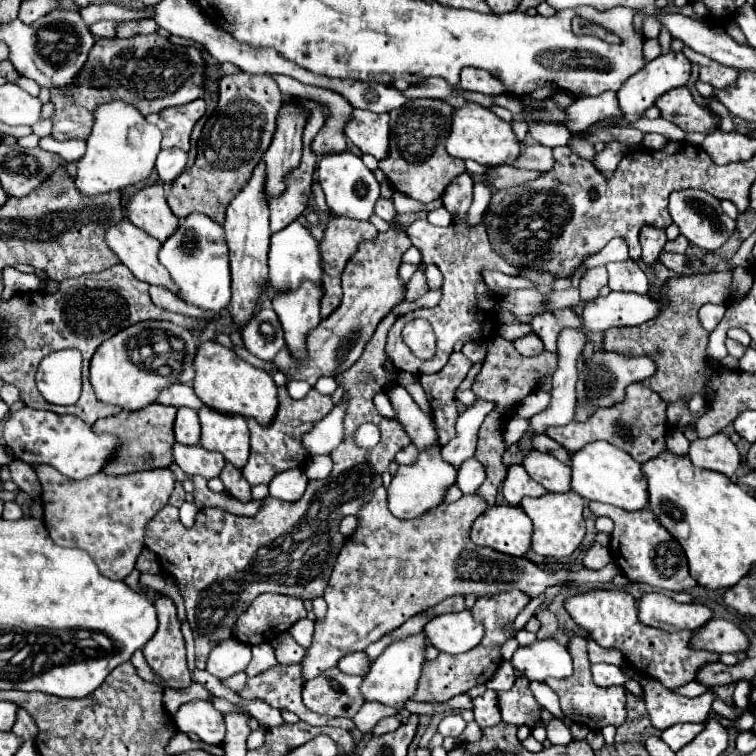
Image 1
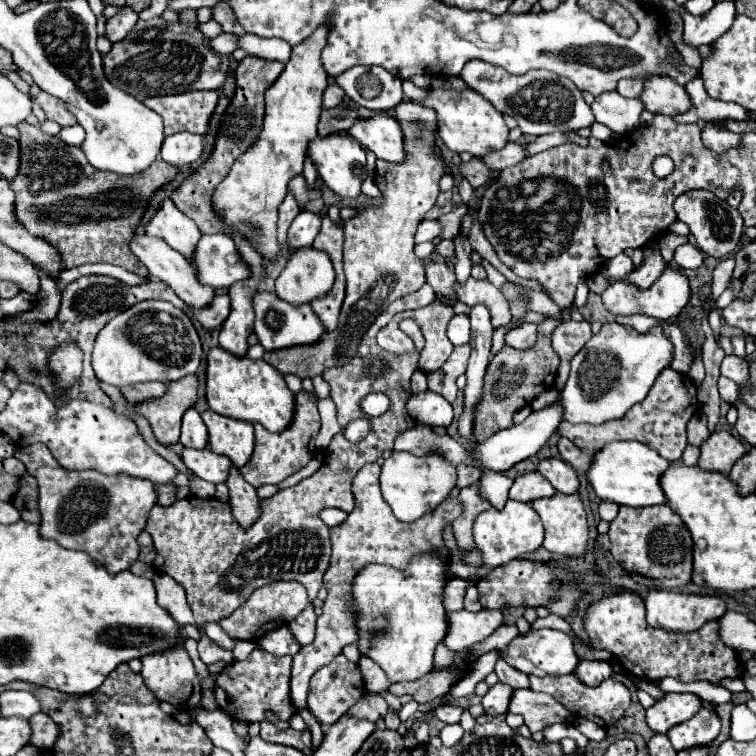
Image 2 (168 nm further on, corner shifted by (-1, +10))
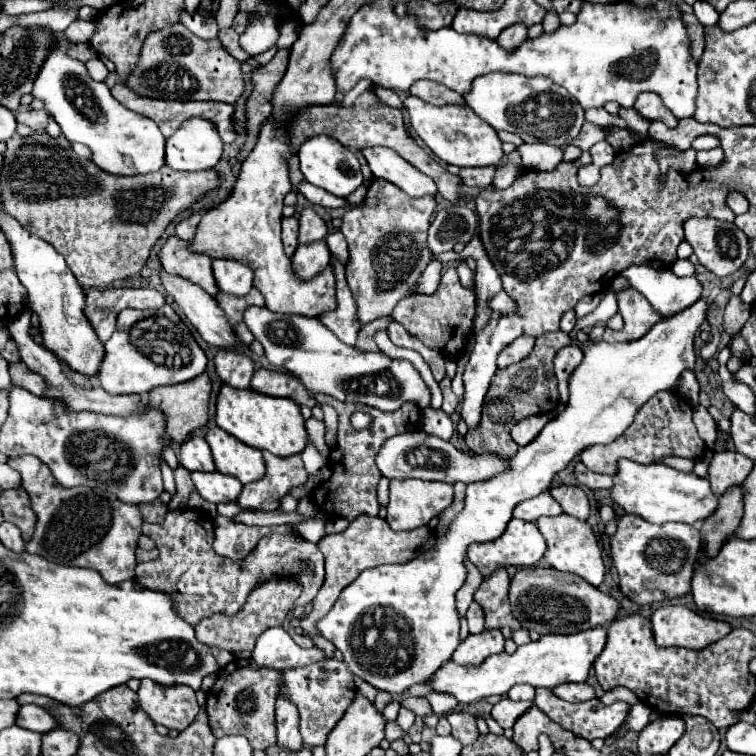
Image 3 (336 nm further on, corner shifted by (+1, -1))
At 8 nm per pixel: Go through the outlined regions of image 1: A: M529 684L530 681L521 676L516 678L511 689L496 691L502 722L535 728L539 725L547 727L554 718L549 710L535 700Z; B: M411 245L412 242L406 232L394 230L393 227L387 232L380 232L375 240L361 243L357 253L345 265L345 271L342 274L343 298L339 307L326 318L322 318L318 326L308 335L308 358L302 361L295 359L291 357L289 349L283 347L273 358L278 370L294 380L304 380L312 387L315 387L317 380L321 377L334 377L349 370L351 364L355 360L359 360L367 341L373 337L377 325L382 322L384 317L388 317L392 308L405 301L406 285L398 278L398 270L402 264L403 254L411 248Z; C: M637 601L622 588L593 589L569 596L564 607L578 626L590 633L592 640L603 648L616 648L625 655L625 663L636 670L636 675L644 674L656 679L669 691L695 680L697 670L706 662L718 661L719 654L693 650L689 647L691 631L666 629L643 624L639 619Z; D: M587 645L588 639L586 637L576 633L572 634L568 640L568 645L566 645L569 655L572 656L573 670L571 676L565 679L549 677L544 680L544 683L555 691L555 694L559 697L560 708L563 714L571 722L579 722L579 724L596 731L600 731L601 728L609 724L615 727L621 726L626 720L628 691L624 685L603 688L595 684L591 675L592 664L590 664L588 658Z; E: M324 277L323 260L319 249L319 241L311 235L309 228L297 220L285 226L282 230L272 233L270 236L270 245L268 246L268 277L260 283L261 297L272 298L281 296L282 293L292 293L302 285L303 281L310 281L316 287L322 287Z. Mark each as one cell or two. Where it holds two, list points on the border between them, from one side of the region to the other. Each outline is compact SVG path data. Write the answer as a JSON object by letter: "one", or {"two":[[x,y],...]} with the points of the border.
{"A":"one","B":"one","C":"one","D":"one","E":"one"}

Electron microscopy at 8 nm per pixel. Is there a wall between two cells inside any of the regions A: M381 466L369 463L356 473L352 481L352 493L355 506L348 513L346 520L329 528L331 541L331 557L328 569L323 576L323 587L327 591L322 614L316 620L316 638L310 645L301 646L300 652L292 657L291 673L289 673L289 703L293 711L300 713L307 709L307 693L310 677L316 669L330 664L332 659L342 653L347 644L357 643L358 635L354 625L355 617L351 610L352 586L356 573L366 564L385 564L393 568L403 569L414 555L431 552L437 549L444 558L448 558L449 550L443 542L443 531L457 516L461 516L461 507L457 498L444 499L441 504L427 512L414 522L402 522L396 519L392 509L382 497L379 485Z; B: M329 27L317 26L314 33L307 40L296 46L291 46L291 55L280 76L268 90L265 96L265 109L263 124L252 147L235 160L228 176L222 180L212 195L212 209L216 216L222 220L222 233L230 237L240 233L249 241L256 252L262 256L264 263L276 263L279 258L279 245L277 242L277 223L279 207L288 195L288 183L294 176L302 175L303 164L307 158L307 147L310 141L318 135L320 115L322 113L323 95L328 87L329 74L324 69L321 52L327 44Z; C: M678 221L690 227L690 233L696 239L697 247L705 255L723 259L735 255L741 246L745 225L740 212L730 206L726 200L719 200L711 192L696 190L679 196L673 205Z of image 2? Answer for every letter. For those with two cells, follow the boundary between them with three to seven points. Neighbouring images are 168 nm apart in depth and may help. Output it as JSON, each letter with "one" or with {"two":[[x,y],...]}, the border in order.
{"A":"one","B":"one","C":"one"}

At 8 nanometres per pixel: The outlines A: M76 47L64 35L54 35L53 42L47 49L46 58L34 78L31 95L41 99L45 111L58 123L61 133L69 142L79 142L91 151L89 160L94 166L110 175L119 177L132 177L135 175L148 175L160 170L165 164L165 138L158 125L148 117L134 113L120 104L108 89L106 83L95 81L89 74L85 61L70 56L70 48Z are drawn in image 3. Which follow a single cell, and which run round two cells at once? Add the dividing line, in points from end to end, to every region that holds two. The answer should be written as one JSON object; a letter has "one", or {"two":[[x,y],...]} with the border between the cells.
{"A":"one"}

